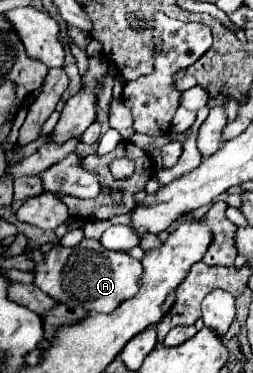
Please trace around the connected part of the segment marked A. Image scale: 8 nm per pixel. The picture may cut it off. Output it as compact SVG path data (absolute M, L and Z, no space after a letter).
M85 238L75 248L57 246L45 254L43 262L35 266L35 286L61 304L83 306L85 310L111 312L127 298L139 292L143 266L127 252L103 250L103 244L95 238Z

